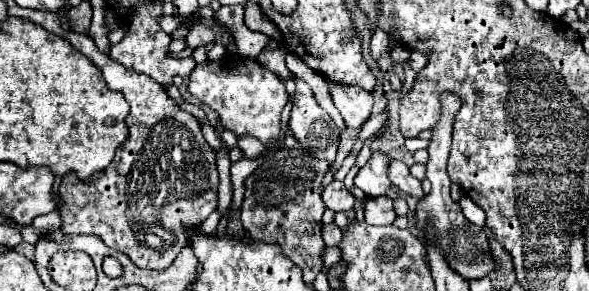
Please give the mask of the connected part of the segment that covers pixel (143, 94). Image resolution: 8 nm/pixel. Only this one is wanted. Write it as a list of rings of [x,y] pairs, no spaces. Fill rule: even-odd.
[[[71,32],[63,38],[69,40],[73,48],[83,52],[89,60],[93,60],[97,68],[101,68],[107,86],[111,90],[123,92],[125,100],[131,106],[131,112],[127,116],[129,138],[117,148],[113,162],[105,170],[97,172],[89,180],[77,180],[75,174],[63,176],[59,186],[59,194],[65,200],[65,204],[59,208],[59,214],[63,218],[61,230],[65,234],[97,234],[109,248],[129,256],[137,268],[167,268],[175,260],[175,256],[187,246],[185,226],[199,226],[217,208],[219,176],[215,166],[215,152],[205,142],[195,116],[183,112],[167,96],[161,84],[145,74],[133,72],[131,68],[117,64],[113,58],[99,52],[95,42],[85,34]]]

